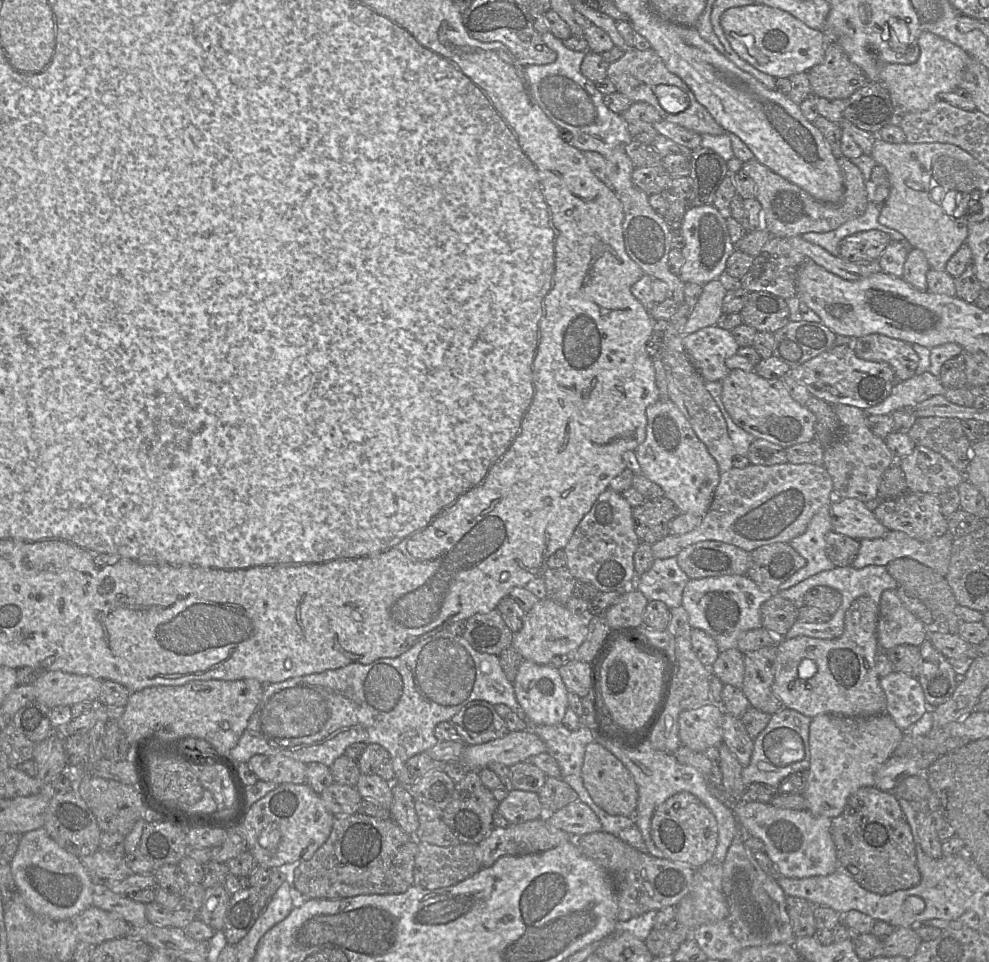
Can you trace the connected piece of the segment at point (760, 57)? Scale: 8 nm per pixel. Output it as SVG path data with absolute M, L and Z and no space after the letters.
M752 4L727 9L721 26L733 50L757 70L776 78L807 72L825 56L827 37L779 8Z

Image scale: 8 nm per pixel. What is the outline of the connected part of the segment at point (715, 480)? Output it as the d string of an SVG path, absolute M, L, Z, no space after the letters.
M658 400L648 406L646 417L646 438L635 450L641 473L662 488L680 513L704 517L720 481L717 462L671 400Z

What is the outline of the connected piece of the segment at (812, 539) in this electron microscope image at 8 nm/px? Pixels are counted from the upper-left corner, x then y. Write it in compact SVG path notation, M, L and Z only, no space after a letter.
M824 505L813 516L806 531L790 541L791 546L806 559L806 565L783 582L779 591L789 589L819 572L836 567L825 552L825 537L830 531L830 505Z

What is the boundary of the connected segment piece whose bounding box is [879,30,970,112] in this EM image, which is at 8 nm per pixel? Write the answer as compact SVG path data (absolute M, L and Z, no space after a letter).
M926 30L921 31L918 46L920 54L915 63L888 63L879 73L879 82L890 94L894 106L904 112L925 111L938 100L939 94L958 88L962 71L970 59L969 54L959 46Z

